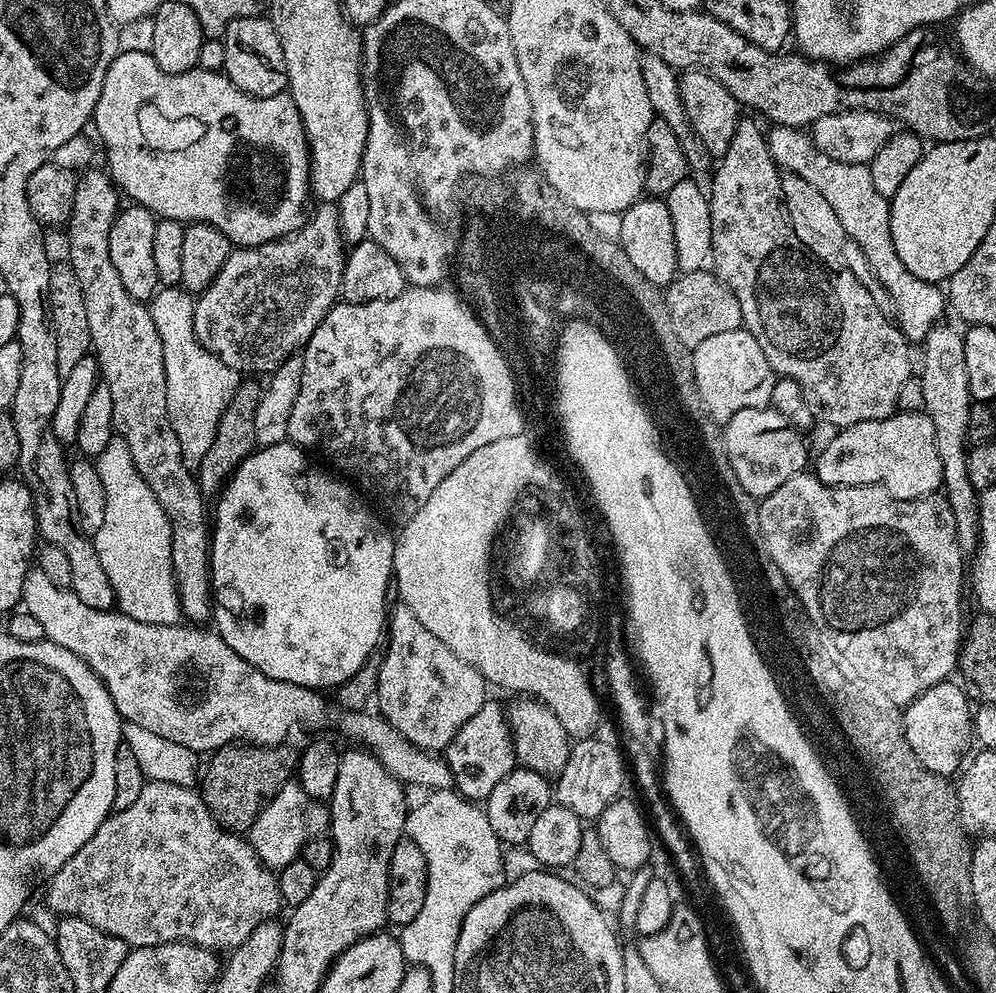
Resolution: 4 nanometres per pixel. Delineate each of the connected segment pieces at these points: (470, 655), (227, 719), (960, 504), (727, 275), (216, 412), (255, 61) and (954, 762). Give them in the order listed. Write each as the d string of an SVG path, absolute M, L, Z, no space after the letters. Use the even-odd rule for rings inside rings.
M521 434L514 438L498 438L498 442L489 442L486 446L482 446L479 450L474 450L474 454L470 454L470 458L466 458L466 462L462 462L462 466L456 467L455 470L450 470L450 474L446 474L446 478L442 478L442 482L438 482L438 490L434 490L434 494L430 494L430 498L426 498L426 502L418 510L418 514L414 514L403 525L404 528L395 537L396 553L392 559L392 571L394 573L394 588L400 591L400 596L403 603L410 610L414 610L414 614L418 618L418 622L422 622L422 626L426 626L426 630L430 630L430 634L434 634L434 638L446 642L446 646L450 646L450 650L454 650L454 654L458 654L458 658L462 658L462 662L466 662L470 666L474 666L474 670L478 670L484 676L485 681L489 685L497 684L500 688L509 688L510 691L516 692L512 694L527 694L529 697L535 698L548 707L552 713L559 718L562 726L568 731L569 737L573 741L591 740L597 735L596 732L600 728L600 704L596 701L596 692L588 685L588 680L584 677L584 672L572 660L567 660L567 655L557 654L552 650L543 652L540 648L535 648L533 641L529 637L517 634L513 628L500 623L500 620L510 620L510 610L502 610L506 602L502 602L502 570L506 576L520 576L520 572L516 572L516 568L500 568L498 580L490 580L492 574L488 572L488 588L484 587L484 559L485 549L488 545L489 536L492 535L492 529L496 526L496 521L500 520L500 516L504 514L504 509L507 508L509 500L515 496L517 488L520 484L524 484L524 480L528 480L528 476L533 476L536 472L534 462L538 455L537 449L532 449L532 444L527 440L527 435Z
M38 566L26 574L20 599L23 611L40 621L47 639L70 650L70 654L78 654L78 658L90 665L96 677L106 686L114 706L125 721L137 723L144 730L150 730L170 742L180 743L195 754L211 754L220 747L237 742L275 748L276 745L283 745L295 728L341 728L350 739L360 743L357 745L376 756L378 762L382 762L388 773L401 784L438 791L453 787L452 771L443 755L414 746L375 711L347 711L340 704L328 701L323 691L262 674L262 670L226 646L220 633L215 630L207 632L207 627L185 626L183 623L147 624L119 610L94 610L94 606L86 606L86 602L82 602L71 587L54 586L54 582L50 582L50 578L46 578Z
M947 322L935 324L922 341L924 365L919 365L922 395L926 397L924 411L934 422L934 442L938 458L942 462L942 495L954 510L954 530L958 534L958 546L965 554L972 554L980 546L980 498L978 489L966 474L968 457L968 423L974 403L970 394L970 382L966 382L966 350L961 329L951 328Z
M748 118L741 119L740 125L734 130L734 138L730 138L730 146L726 150L726 154L719 157L717 164L720 165L717 166L716 173L714 173L715 168L711 173L711 176L713 175L712 192L710 188L708 196L710 226L712 227L710 264L720 281L738 298L738 306L742 306L743 327L756 339L758 346L762 346L762 354L766 354L766 362L770 362L772 371L776 373L777 377L798 382L813 417L817 421L825 420L826 423L833 424L833 429L849 428L858 422L885 420L886 417L893 415L897 411L898 390L902 390L902 382L906 382L914 372L912 356L908 353L910 341L904 337L903 332L885 312L878 310L874 298L870 298L870 290L866 290L866 286L862 286L862 282L858 282L858 278L854 278L854 274L850 270L827 264L825 260L818 259L808 249L806 242L802 242L802 238L798 238L798 234L794 234L791 223L786 219L785 209L780 205L782 197L779 190L782 172L768 149L765 129L763 127L760 129L754 121L748 120Z
M180 286L161 287L150 301L154 326L158 330L158 338L162 338L168 417L174 426L174 434L178 434L185 457L199 462L202 454L210 450L214 430L218 430L218 418L222 418L226 402L234 398L234 390L240 385L242 376L200 345L194 334L195 309L195 299Z
M263 15L238 18L226 26L222 37L226 46L225 76L238 90L251 96L279 96L288 87L288 63L282 54L282 42L271 19Z
M947 679L930 686L930 690L914 698L914 702L903 709L906 742L910 742L910 750L914 750L918 762L922 762L926 770L949 778L961 771L969 755L968 743L974 740L974 708L968 705L969 693L959 683L952 683Z

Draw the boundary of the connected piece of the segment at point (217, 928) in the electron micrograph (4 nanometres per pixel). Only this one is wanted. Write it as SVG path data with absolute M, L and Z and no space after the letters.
M148 780L145 782L142 786L142 794L138 794L138 799L131 806L126 806L126 810L113 811L108 815L102 822L102 826L94 830L90 842L86 842L86 846L82 846L82 850L78 850L74 858L70 858L63 866L56 869L47 884L48 908L52 912L57 912L57 917L80 916L86 922L90 922L90 926L111 936L122 938L132 948L159 946L159 944L168 944L171 940L184 940L188 944L197 944L203 948L231 950L242 946L242 942L246 942L246 938L250 938L250 934L254 934L254 930L258 930L260 924L276 918L280 908L282 909L280 891L276 885L273 869L260 863L259 854L253 850L247 839L243 835L225 831L212 816L211 810L204 804L199 791L168 781Z

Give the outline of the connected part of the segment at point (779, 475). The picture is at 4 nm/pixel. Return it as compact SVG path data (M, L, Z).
M771 406L751 408L738 410L738 414L734 414L734 418L730 418L722 428L722 452L732 457L732 464L735 464L744 487L751 489L751 492L759 493L762 497L774 494L774 490L778 490L782 482L786 482L794 474L805 471L810 464L810 452L808 456L808 448L800 437L803 435L791 426L780 428L781 420L780 413Z

